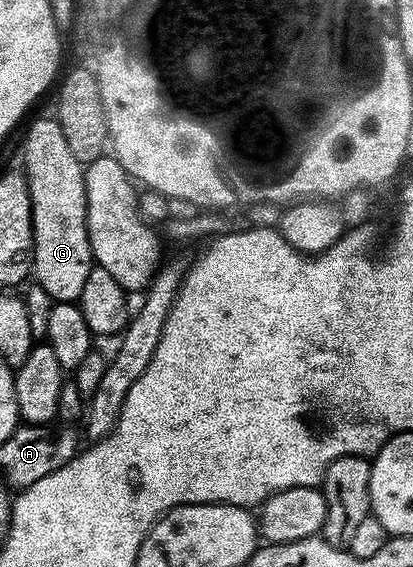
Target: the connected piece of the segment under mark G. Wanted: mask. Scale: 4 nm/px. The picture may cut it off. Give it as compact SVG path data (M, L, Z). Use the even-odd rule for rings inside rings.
M57 118L38 119L27 129L22 143L22 167L32 209L33 282L39 283L54 303L77 303L80 293L84 293L88 273L96 264L86 224L84 164L76 161Z

